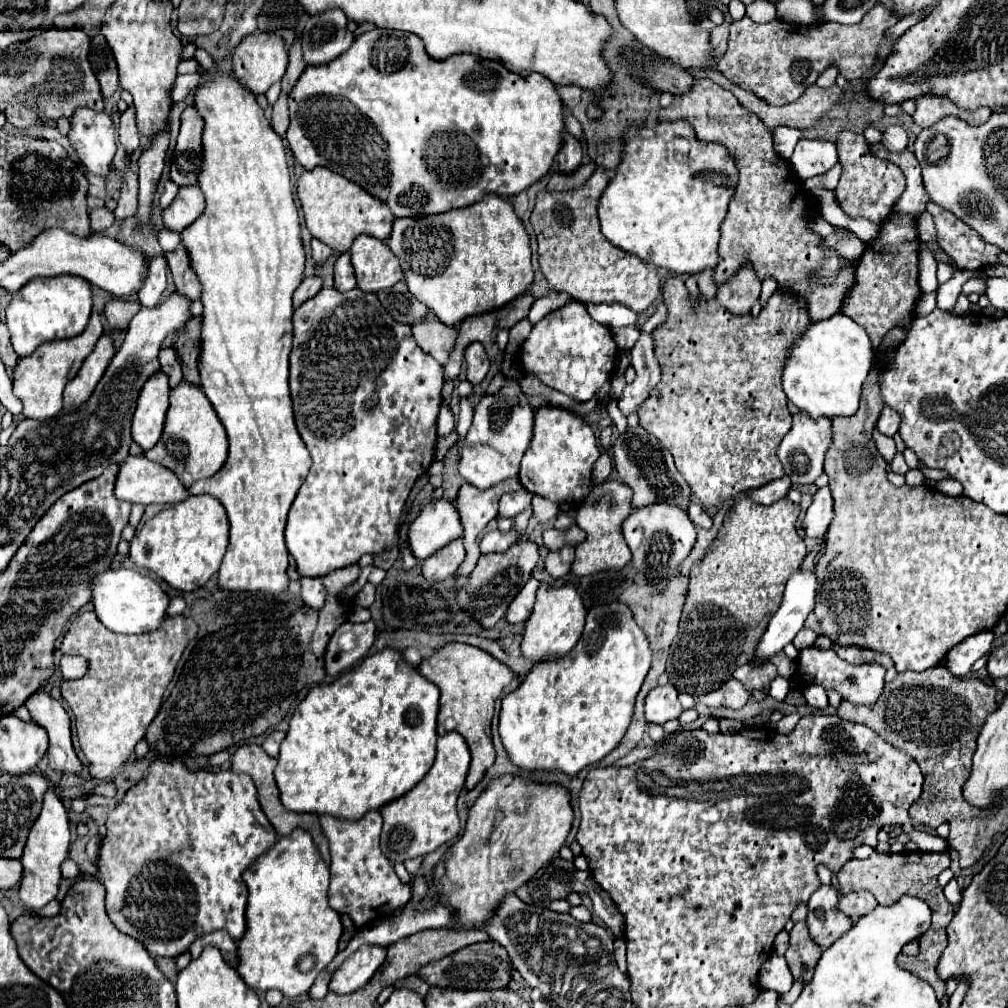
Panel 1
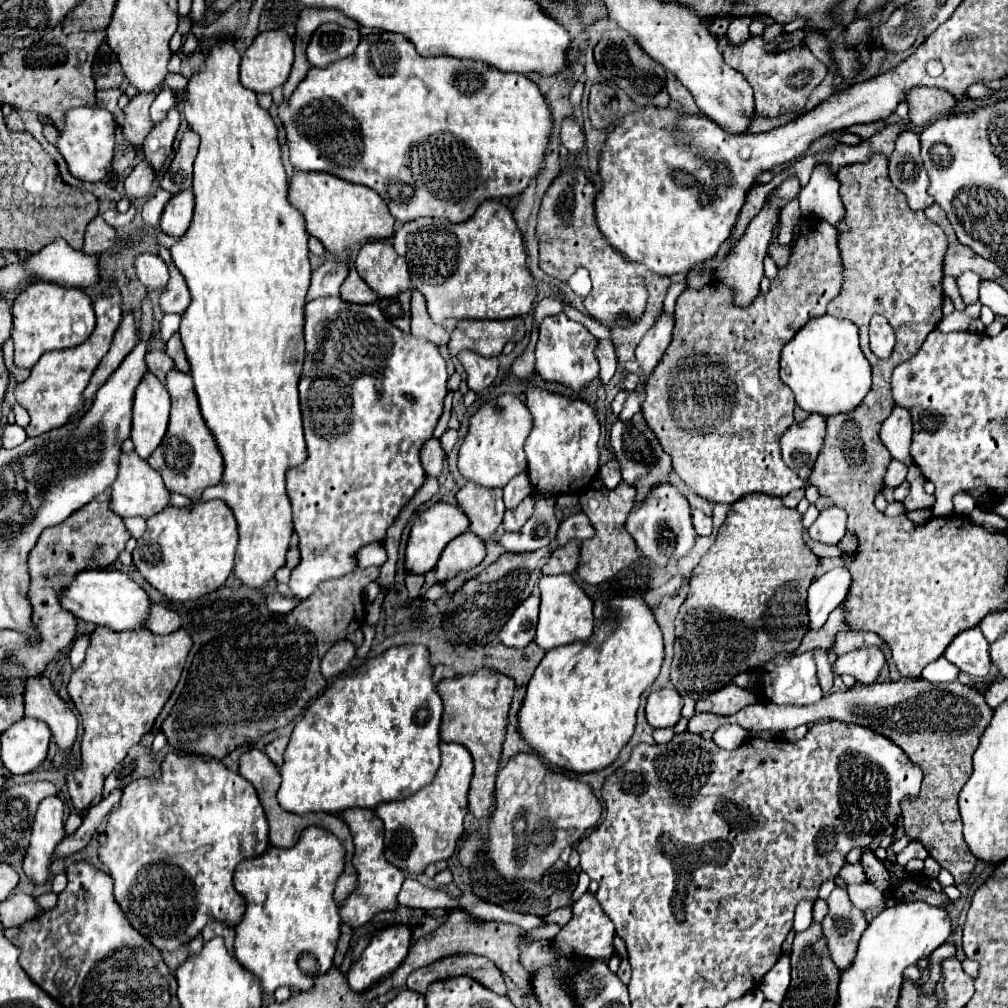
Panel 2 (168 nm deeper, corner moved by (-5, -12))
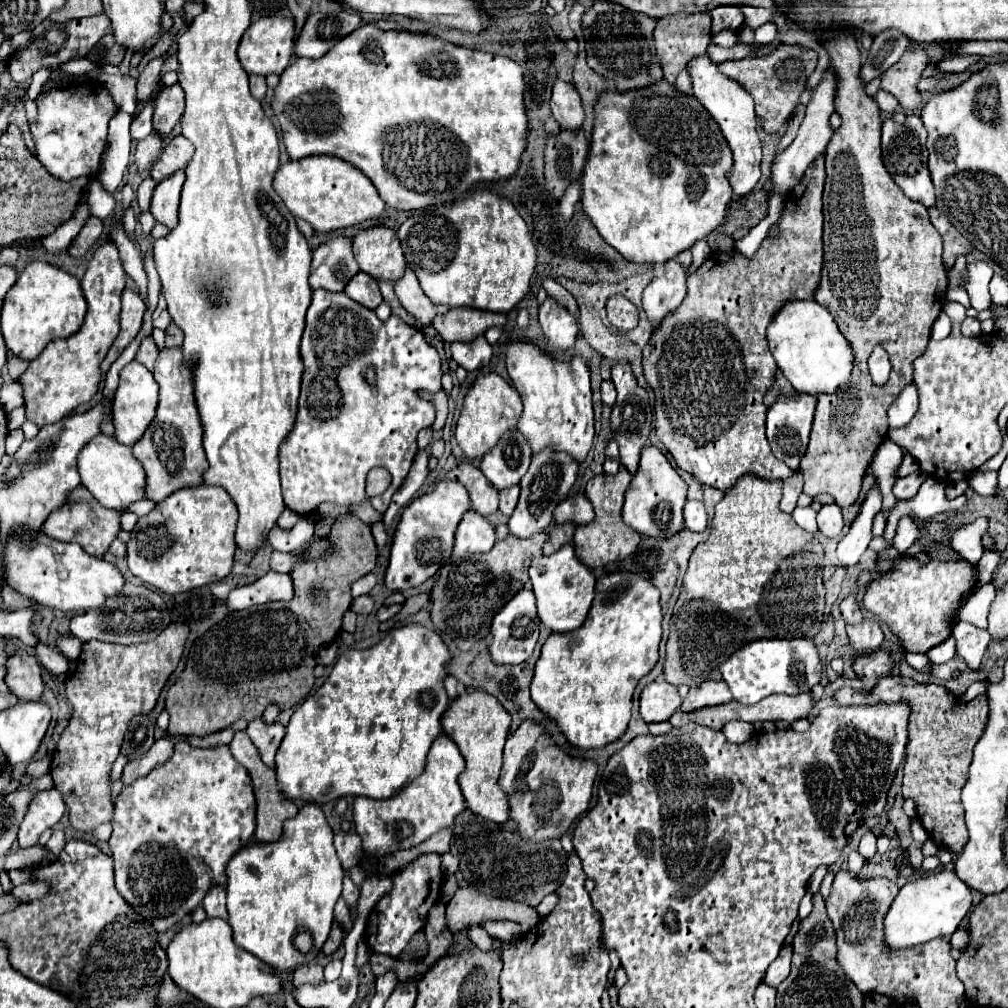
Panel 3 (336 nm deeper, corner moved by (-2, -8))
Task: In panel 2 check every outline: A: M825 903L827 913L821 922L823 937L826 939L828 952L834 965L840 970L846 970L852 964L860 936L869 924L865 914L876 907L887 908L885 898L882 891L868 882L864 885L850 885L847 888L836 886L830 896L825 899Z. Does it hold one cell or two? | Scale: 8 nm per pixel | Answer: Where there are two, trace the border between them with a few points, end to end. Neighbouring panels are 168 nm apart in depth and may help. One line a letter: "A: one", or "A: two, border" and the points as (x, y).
A: two, border (847, 888), (846, 892), (849, 900), (865, 913)

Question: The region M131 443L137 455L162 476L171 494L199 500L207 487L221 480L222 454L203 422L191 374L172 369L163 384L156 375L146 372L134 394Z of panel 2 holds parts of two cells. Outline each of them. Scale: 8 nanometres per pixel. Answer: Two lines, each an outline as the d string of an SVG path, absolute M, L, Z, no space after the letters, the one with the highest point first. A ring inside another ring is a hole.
M172 369L167 374L165 387L171 398L168 428L158 448L155 448L147 459L148 464L162 476L171 494L176 493L190 500L199 500L207 487L213 487L221 480L222 454L211 432L207 430L206 422L203 422L191 374Z
M146 372L134 394L131 431L131 443L142 459L147 460L162 441L168 428L170 408L171 398L165 384L156 375Z

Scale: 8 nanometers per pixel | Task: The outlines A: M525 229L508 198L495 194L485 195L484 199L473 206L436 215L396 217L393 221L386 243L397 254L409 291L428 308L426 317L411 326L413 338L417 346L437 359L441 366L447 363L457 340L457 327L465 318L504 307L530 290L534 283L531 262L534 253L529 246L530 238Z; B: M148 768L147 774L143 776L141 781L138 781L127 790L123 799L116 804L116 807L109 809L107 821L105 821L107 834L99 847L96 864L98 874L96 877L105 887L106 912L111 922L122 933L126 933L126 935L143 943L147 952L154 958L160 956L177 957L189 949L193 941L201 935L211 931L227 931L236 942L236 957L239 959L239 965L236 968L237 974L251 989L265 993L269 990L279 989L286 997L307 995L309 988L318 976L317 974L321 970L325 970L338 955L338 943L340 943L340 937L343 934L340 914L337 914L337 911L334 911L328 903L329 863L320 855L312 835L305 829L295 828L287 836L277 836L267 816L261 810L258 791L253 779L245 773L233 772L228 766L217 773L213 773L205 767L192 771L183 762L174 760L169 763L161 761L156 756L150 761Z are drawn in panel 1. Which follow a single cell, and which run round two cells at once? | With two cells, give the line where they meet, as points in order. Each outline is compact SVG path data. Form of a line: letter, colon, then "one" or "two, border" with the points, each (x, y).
A: two, border (428, 310), (443, 323), (456, 327)
B: two, border (278, 836), (242, 873), (241, 878), (247, 889), (245, 923), (244, 930), (235, 941)

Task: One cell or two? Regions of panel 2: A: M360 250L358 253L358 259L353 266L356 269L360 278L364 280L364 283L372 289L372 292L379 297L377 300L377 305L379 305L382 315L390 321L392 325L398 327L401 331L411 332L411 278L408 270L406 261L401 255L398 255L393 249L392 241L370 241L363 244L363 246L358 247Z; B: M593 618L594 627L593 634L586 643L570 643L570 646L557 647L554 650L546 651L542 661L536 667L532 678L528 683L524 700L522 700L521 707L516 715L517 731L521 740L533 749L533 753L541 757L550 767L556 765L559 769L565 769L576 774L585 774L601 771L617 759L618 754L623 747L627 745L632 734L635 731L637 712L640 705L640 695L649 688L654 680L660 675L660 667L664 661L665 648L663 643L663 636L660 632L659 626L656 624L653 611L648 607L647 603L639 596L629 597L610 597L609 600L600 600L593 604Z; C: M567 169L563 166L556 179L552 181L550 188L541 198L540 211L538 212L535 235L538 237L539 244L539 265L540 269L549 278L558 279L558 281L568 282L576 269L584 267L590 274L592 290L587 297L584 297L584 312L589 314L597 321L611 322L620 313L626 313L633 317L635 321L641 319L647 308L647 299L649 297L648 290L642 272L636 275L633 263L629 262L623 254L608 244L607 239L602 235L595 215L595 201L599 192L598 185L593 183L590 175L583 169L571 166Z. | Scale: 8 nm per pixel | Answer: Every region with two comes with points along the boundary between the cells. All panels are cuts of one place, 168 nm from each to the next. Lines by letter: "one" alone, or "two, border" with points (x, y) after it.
A: two, border (410, 290), (407, 289), (393, 296), (379, 299)
B: one
C: one

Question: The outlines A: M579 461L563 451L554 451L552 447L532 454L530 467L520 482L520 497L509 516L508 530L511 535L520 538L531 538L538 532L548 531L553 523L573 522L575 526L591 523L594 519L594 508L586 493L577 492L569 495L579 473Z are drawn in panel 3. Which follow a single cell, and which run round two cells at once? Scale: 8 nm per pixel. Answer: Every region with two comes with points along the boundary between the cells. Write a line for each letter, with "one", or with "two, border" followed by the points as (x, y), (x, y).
A: two, border (568, 493), (553, 510), (553, 522)

